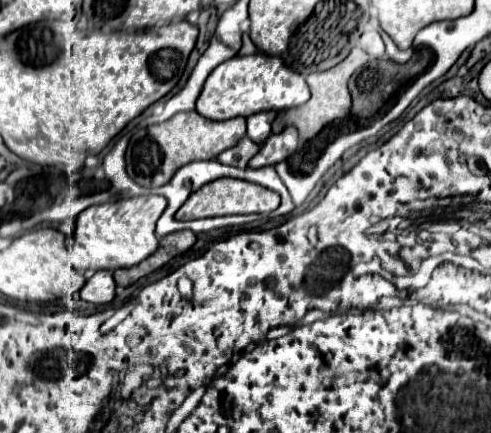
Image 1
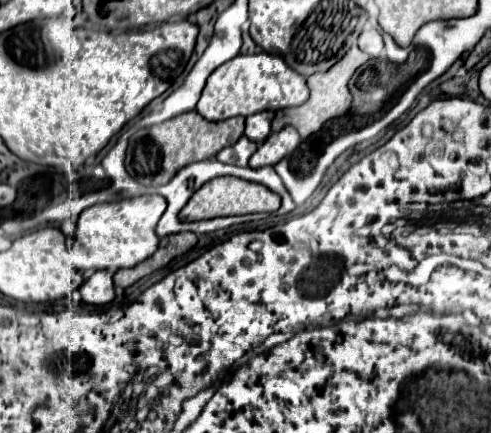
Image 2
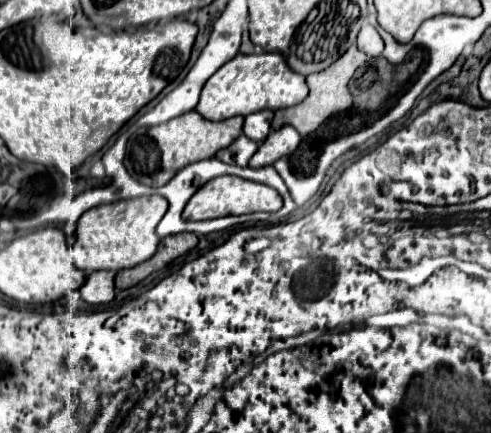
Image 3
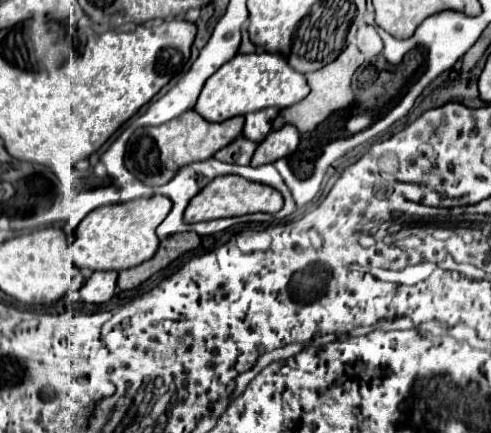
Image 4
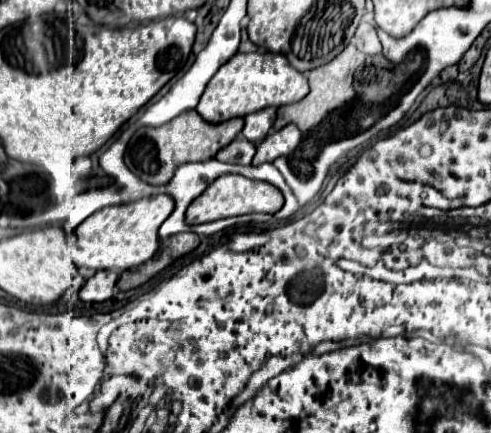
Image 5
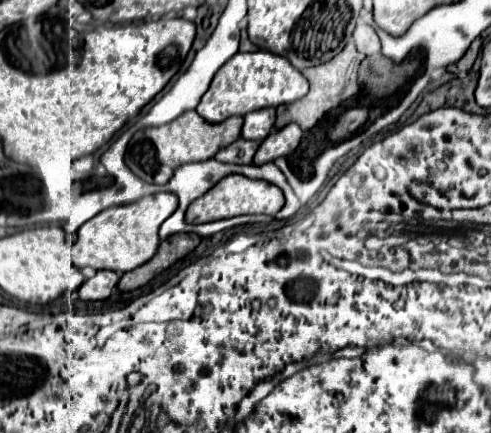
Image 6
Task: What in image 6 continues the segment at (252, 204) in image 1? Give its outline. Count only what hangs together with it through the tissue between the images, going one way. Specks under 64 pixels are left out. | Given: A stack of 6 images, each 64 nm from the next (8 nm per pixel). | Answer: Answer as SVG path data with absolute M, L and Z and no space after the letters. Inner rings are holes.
M232 174L222 178L214 188L210 188L202 198L196 198L186 210L186 222L206 224L222 218L234 218L240 214L276 214L284 206L284 194L278 186L266 180L250 180L242 174Z

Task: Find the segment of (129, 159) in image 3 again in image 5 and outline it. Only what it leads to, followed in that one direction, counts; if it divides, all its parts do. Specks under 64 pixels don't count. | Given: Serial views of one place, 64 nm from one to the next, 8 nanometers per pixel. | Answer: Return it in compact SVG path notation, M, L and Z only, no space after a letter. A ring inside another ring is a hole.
M190 110L176 116L170 124L158 128L138 128L128 144L124 160L126 166L146 184L166 184L180 164L214 158L222 146L230 144L240 134L242 126L244 118L232 118L222 124L210 124L196 110Z

